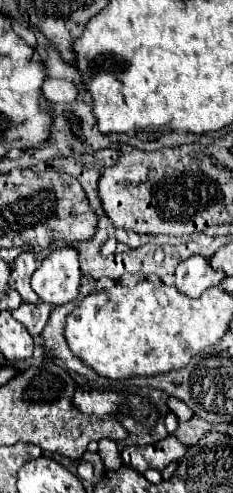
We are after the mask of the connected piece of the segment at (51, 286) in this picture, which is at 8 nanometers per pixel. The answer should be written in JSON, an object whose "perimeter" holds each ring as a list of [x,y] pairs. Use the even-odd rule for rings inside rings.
{"perimeter":[[[61,248],[51,252],[33,272],[31,286],[41,302],[61,306],[79,296],[79,252],[75,248]]]}

